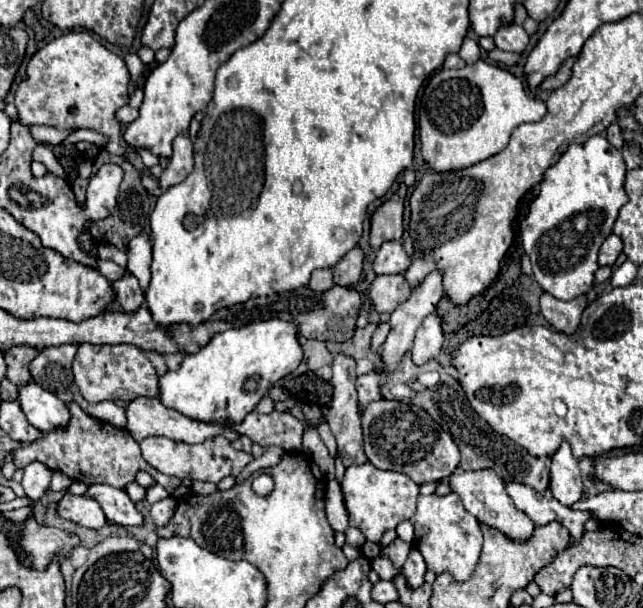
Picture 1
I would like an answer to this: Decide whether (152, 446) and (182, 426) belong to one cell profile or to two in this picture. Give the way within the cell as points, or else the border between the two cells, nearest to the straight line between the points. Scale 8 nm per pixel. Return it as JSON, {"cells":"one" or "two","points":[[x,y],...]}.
{"cells":"two","points":[[140,442],[143,439],[147,439],[147,437],[155,436],[167,437],[172,439],[172,441],[186,444],[199,444],[207,439],[221,436]]}

